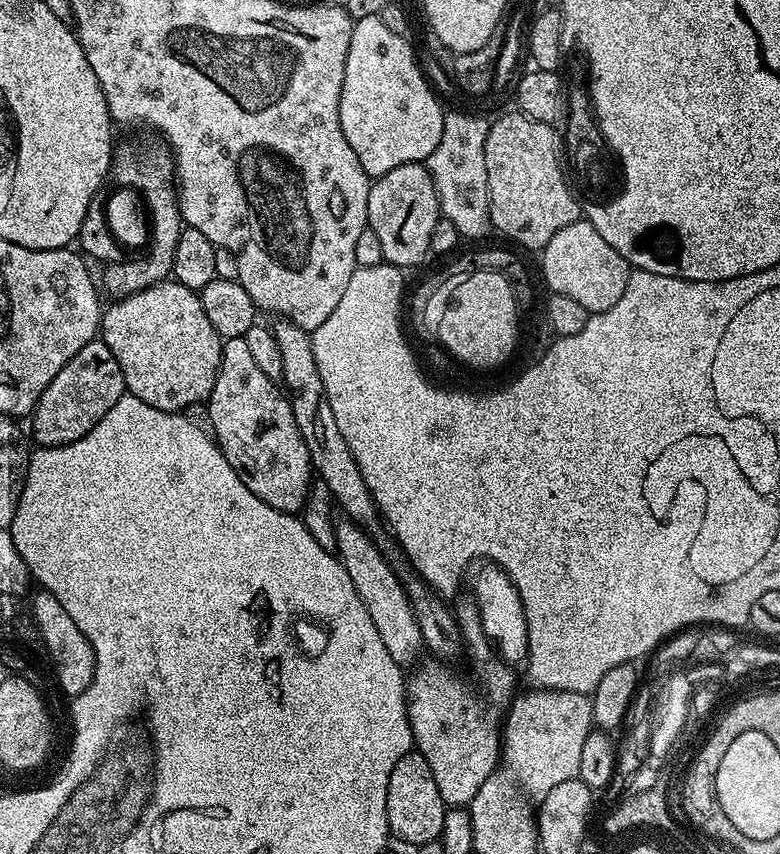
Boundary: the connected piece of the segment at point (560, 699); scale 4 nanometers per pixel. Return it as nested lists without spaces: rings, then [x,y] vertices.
[[[533,687],[532,692],[524,692],[507,705],[508,717],[502,720],[502,756],[510,767],[512,776],[520,783],[520,788],[533,802],[543,800],[554,786],[578,777],[578,762],[582,762],[582,742],[593,731],[592,702],[583,692],[559,692],[549,688]]]

